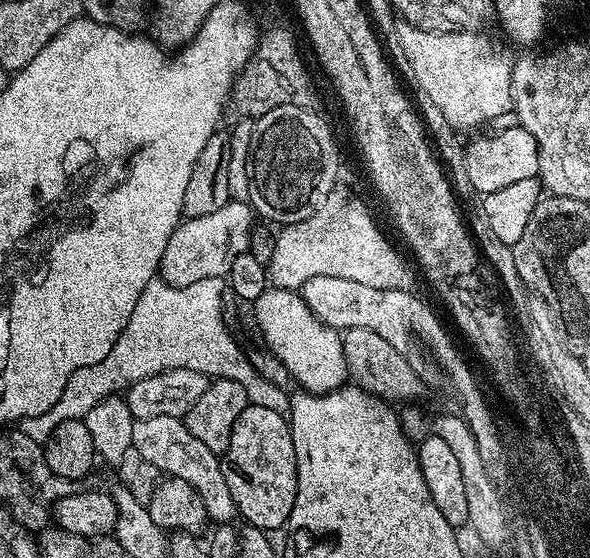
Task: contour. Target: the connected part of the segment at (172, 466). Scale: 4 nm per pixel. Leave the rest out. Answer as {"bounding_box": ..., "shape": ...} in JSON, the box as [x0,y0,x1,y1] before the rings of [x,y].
{"bounding_box":[131,416,236,524],"shape":[[[172,416],[139,418],[132,428],[131,444],[141,461],[152,464],[163,475],[173,476],[192,484],[192,488],[204,504],[206,517],[211,523],[230,524],[235,521],[236,511],[232,492],[228,492],[219,455],[214,454],[212,448],[208,448],[208,444],[196,440],[196,436],[188,432],[183,419]]]}

